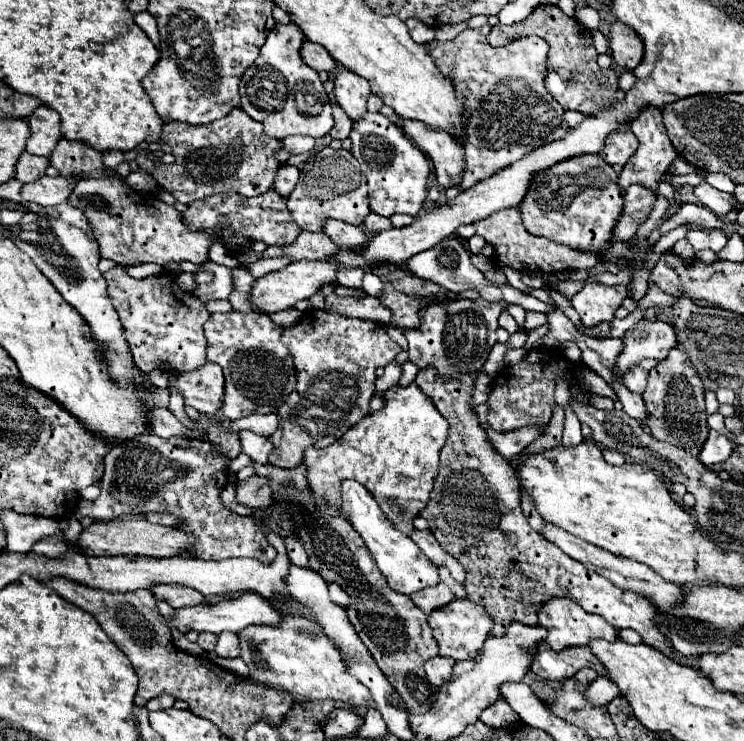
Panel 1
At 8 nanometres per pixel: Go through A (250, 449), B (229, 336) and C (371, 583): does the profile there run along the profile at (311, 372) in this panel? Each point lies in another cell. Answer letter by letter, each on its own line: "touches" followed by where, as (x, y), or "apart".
A: touches (272, 450)
B: touches (294, 368)
C: touches (284, 468)

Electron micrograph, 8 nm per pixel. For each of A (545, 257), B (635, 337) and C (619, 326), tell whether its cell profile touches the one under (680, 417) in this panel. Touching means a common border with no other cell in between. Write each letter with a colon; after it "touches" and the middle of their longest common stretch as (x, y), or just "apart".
A: apart
B: touches (668, 352)
C: apart

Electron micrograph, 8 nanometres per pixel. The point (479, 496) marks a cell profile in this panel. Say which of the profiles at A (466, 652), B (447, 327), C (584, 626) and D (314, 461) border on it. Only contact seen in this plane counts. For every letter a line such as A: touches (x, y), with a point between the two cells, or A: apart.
A: touches (482, 607)
B: touches (445, 376)
C: touches (581, 606)
D: touches (442, 446)

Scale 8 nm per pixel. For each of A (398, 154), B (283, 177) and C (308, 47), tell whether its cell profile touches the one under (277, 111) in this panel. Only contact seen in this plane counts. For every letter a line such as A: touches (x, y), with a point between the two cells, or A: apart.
A: apart
B: apart
C: touches (303, 61)

